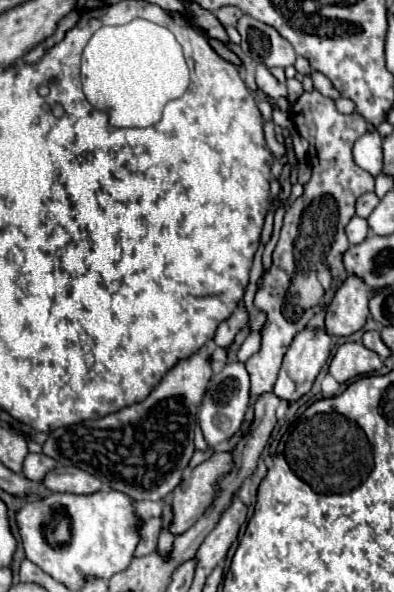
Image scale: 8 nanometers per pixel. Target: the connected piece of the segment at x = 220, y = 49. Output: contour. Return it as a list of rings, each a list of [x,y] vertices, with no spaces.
[[[211,39],[209,43],[211,43],[211,47],[213,47],[213,49],[215,49],[215,51],[217,51],[217,53],[223,57],[223,59],[227,59],[227,61],[231,61],[233,65],[241,67],[241,61],[237,59],[237,55],[235,55],[233,51],[229,51],[229,49],[227,49],[227,47],[225,47],[221,41],[217,41],[217,39]]]

